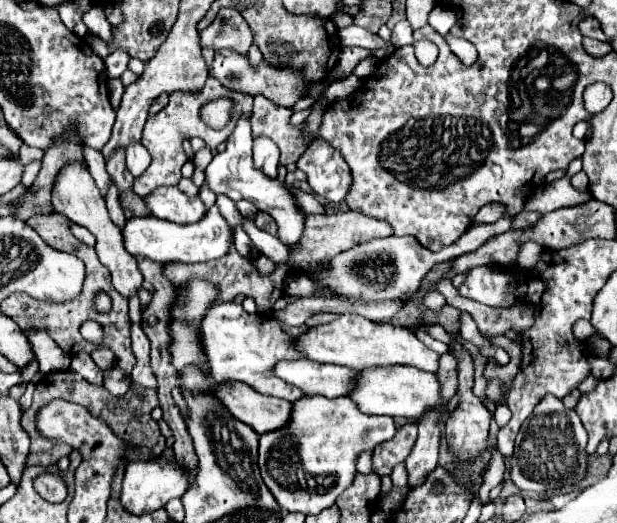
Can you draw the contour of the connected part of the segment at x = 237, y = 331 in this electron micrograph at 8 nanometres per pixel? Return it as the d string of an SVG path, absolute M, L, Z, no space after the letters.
M232 301L232 303L220 303L214 309L210 309L200 329L202 329L204 355L208 359L210 373L218 383L240 381L262 395L280 397L290 403L304 397L300 389L274 375L274 367L278 361L304 359L304 355L294 347L294 337L282 331L282 327L274 317L258 315L258 313L250 315L242 309L242 305Z

